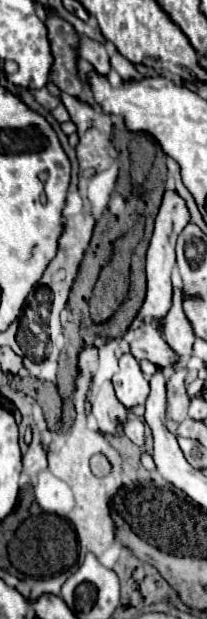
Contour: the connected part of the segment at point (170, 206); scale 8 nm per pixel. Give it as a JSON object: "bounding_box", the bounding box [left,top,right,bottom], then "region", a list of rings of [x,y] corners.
{"bounding_box":[130,192,189,330],"region":[[[165,192],[161,210],[155,220],[155,232],[153,232],[149,252],[147,252],[147,296],[145,296],[145,302],[143,302],[130,330],[136,329],[145,318],[149,318],[157,330],[163,330],[163,318],[167,316],[167,312],[171,308],[171,296],[173,296],[171,272],[175,266],[175,242],[187,224],[189,224],[189,216],[187,216],[183,198],[179,198],[177,192]]]}

